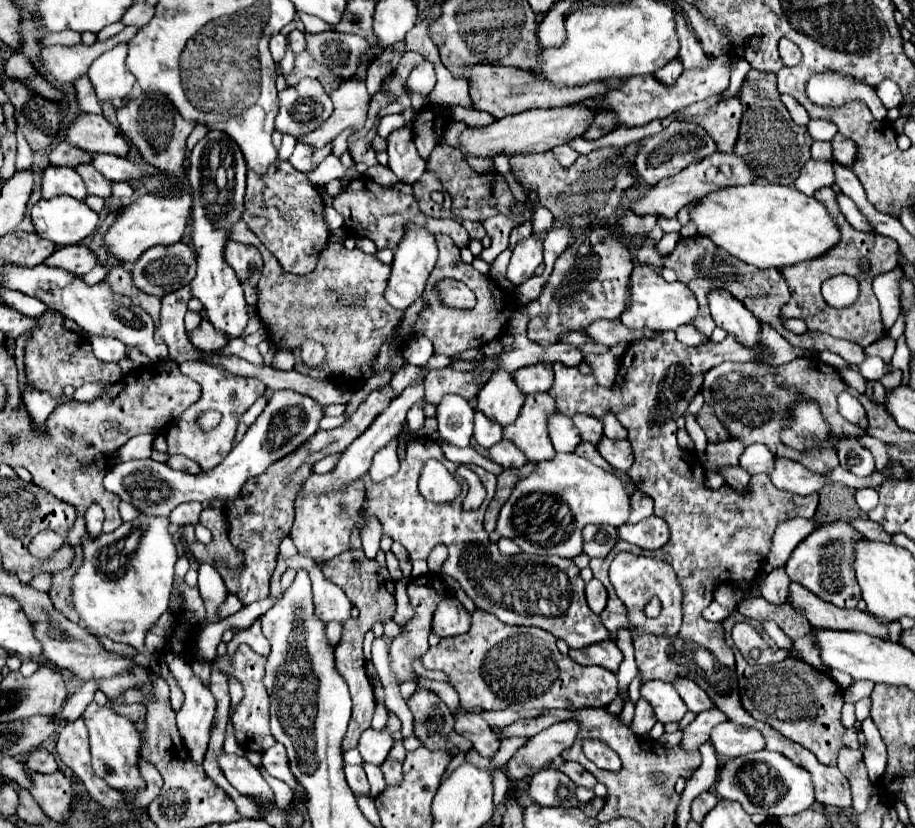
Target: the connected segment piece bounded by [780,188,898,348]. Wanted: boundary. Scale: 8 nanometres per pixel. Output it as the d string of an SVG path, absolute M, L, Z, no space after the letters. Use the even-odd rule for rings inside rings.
M820 188L814 198L818 202L822 202L828 208L828 214L832 216L832 220L836 220L838 228L840 228L840 242L836 244L836 248L830 248L824 256L818 256L816 260L808 260L804 264L792 264L790 268L780 270L780 274L784 276L784 280L788 280L788 288L792 288L792 302L794 306L800 304L800 312L782 312L788 318L802 318L808 326L808 330L812 332L822 332L822 334L830 334L834 338L842 338L842 340L850 340L860 344L862 348L874 344L884 338L884 322L880 316L880 306L878 300L872 292L872 278L884 272L890 272L892 268L896 268L896 242L888 236L876 234L876 232L860 232L854 230L846 218L842 216L842 212L836 206L836 192L832 188ZM860 258L868 258L870 260L870 272L862 274L858 270L858 262ZM836 274L848 274L858 278L860 282L860 296L854 304L844 306L844 308L834 308L830 304L826 304L826 300L820 294L820 284Z

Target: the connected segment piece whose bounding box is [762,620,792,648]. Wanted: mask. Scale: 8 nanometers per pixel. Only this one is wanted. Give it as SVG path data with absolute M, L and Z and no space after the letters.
M764 620L762 626L764 626L764 632L778 644L778 648L792 648L792 640L776 624L772 624L770 620Z

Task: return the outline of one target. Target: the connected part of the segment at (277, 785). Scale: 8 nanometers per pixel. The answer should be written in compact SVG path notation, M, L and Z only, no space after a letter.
M258 768L258 770L260 770L260 774L264 776L264 780L270 784L270 788L274 790L274 796L276 796L276 798L282 798L282 806L286 806L286 804L290 802L290 798L292 798L292 792L290 792L288 784L284 784L282 780L276 780L274 776L268 776L268 772L264 772L262 768Z

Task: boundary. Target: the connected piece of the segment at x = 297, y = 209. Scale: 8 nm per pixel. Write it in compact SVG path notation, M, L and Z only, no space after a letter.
M276 160L264 176L248 172L246 206L242 220L258 232L262 244L278 258L284 270L292 274L308 274L316 266L316 256L326 248L330 230L324 224L324 202L318 190L290 162Z

